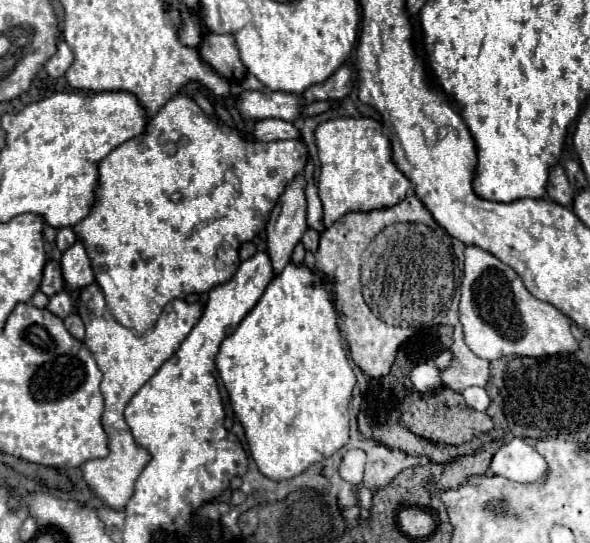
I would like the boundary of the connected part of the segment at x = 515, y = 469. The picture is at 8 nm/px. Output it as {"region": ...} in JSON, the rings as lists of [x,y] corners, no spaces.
{"region":[[[514,436],[504,442],[490,462],[492,474],[506,476],[516,482],[534,482],[546,474],[546,462],[524,438]]]}

